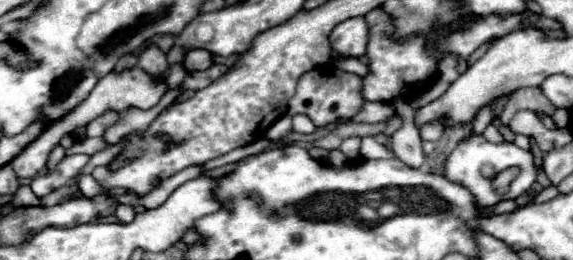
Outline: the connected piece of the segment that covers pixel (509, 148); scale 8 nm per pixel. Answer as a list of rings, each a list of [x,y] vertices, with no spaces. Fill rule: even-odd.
[[[472,136],[472,138],[466,138],[462,140],[454,150],[452,154],[448,156],[446,160],[446,170],[444,170],[444,176],[450,180],[450,182],[456,182],[456,184],[462,184],[464,188],[470,190],[470,194],[474,196],[474,202],[476,206],[494,206],[498,204],[500,200],[510,200],[510,198],[518,198],[520,194],[524,194],[532,182],[536,180],[536,166],[534,166],[534,160],[532,160],[532,152],[530,150],[522,150],[518,148],[516,144],[512,142],[500,142],[500,144],[492,144],[488,142],[484,136]],[[488,164],[494,168],[494,172],[498,172],[496,168],[500,166],[500,172],[510,168],[510,166],[516,166],[520,168],[520,174],[516,176],[516,180],[512,182],[512,190],[504,196],[498,196],[494,190],[492,190],[492,180],[482,176],[482,166]]]

